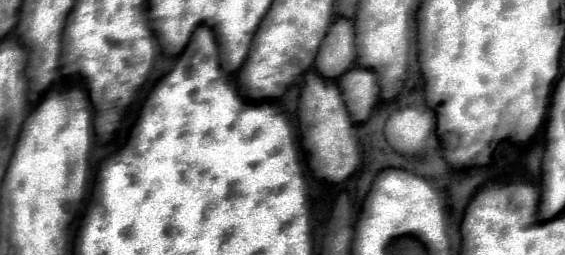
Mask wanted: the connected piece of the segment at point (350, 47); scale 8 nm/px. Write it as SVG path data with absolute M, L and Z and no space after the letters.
M336 19L320 45L314 71L324 79L338 79L342 73L354 67L354 61L354 21Z

